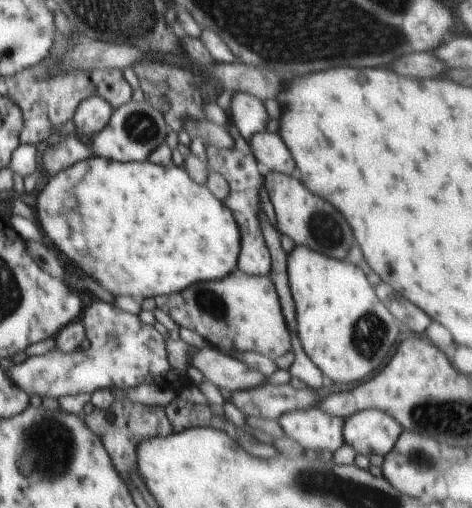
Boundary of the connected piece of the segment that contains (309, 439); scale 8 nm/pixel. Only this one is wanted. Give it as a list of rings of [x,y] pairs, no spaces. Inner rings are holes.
[[[317,406],[307,409],[293,410],[292,412],[281,414],[278,418],[278,423],[284,436],[294,440],[304,450],[320,452],[327,449],[328,451],[333,452],[340,449],[343,445],[344,436],[341,436],[343,418],[326,414]]]

